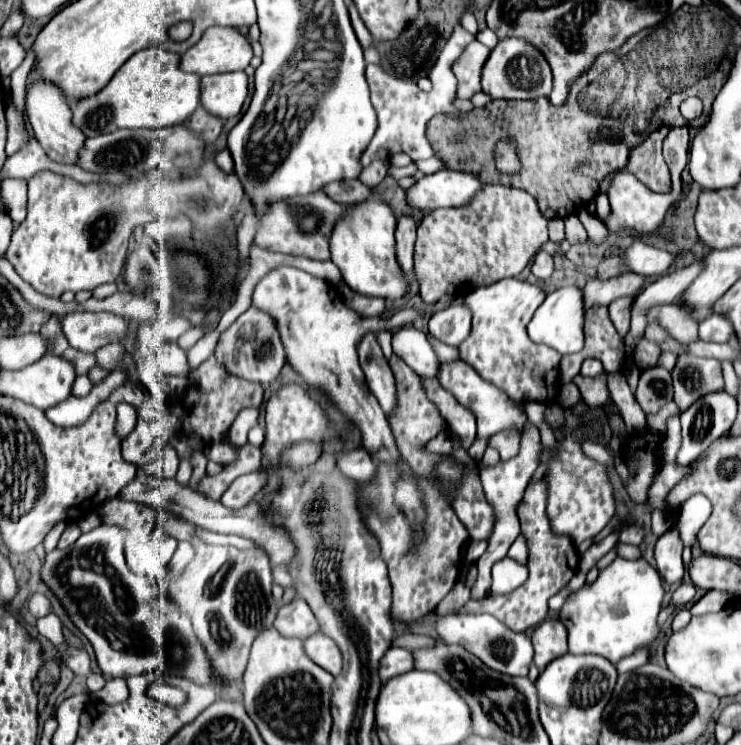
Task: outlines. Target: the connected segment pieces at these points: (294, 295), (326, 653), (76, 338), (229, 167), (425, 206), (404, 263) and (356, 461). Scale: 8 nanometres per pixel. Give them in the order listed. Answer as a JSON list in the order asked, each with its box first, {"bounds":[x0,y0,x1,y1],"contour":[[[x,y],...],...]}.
[{"bounds":[251,267,463,463],"contour":[[[277,267],[269,271],[255,285],[255,291],[251,295],[251,305],[273,317],[289,367],[297,375],[301,375],[307,385],[321,389],[345,417],[355,421],[355,425],[361,429],[365,449],[381,451],[381,455],[377,455],[377,461],[383,463],[401,461],[401,453],[397,451],[397,445],[393,445],[393,435],[389,431],[389,423],[381,405],[377,403],[375,395],[371,395],[365,383],[365,375],[357,359],[357,343],[367,331],[393,329],[411,323],[416,323],[418,329],[428,329],[428,321],[434,313],[462,302],[463,294],[446,295],[431,307],[401,309],[393,317],[375,315],[363,319],[345,305],[339,289],[329,285],[325,279],[313,277],[295,267]]]},{"bounds":[303,633,343,675],"contour":[[[313,633],[311,637],[303,639],[303,647],[305,647],[305,653],[309,655],[309,659],[313,659],[319,667],[325,667],[325,671],[329,671],[331,675],[339,675],[343,659],[341,659],[341,651],[333,643],[333,639],[329,639],[323,633]]]},{"bounds":[57,311,127,353],"contour":[[[73,311],[57,315],[69,345],[79,351],[95,353],[107,343],[117,343],[127,335],[127,321],[113,313]]]},{"bounds":[215,149,233,171],"contour":[[[223,149],[215,155],[215,163],[223,169],[223,171],[233,171],[233,157],[229,153],[229,149]]]},{"bounds":[407,169,481,211],"contour":[[[439,169],[433,175],[421,177],[419,181],[413,183],[413,187],[407,189],[407,203],[419,211],[433,211],[437,207],[461,207],[461,205],[469,203],[469,199],[479,191],[479,187],[481,187],[481,183],[475,175],[451,171],[451,169]]]},{"bounds":[397,217,415,273],"contour":[[[399,217],[397,223],[397,261],[405,273],[413,269],[413,251],[415,251],[415,221],[413,217]]]},{"bounds":[337,449,375,481],"contour":[[[351,449],[337,457],[337,467],[343,475],[357,479],[357,481],[369,481],[375,473],[375,463],[365,455],[363,449]]]}]

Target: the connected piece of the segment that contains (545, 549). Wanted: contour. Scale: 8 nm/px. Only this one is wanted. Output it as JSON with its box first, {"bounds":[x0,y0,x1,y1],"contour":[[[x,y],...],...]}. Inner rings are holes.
{"bounds":[459,481,579,631],"contour":[[[537,481],[533,485],[527,487],[525,491],[525,499],[519,503],[517,507],[517,515],[521,521],[521,533],[527,539],[527,547],[529,547],[529,579],[517,587],[513,593],[505,593],[505,595],[489,595],[481,601],[467,601],[459,613],[489,613],[493,617],[497,617],[505,627],[513,629],[513,631],[525,631],[531,627],[537,627],[537,623],[541,623],[547,617],[547,601],[559,593],[569,579],[575,575],[575,571],[579,569],[579,555],[573,543],[569,543],[569,537],[563,535],[553,535],[549,531],[549,519],[545,515],[545,483]]]}

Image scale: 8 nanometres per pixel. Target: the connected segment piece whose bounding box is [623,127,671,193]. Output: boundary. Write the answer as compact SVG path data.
M667 127L653 131L637 149L631 151L631 157L623 167L625 171L637 175L641 183L645 183L657 193L669 193L669 187L671 187L669 169L661 155L661 143L665 133L667 133Z

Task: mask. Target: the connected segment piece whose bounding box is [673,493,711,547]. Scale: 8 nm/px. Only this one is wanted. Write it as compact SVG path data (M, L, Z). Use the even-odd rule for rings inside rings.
M695 493L673 515L685 547L689 547L695 541L695 535L699 527L705 523L705 517L709 517L709 513L711 513L711 503L701 493Z

